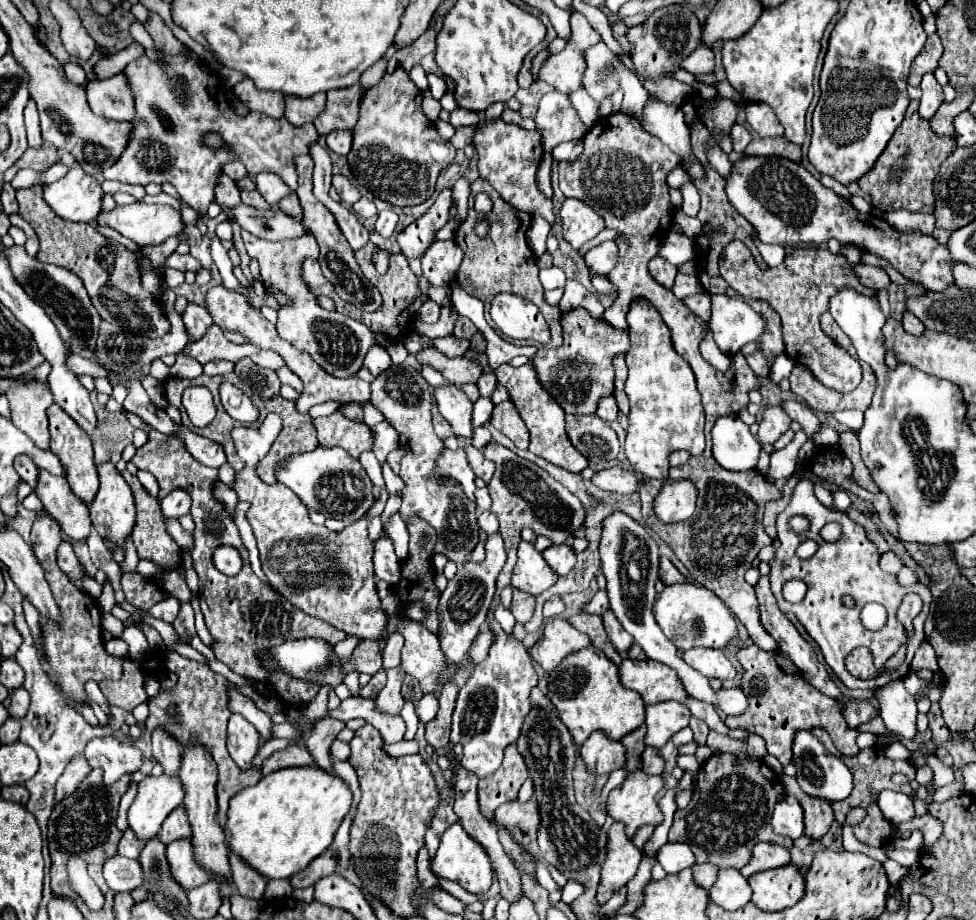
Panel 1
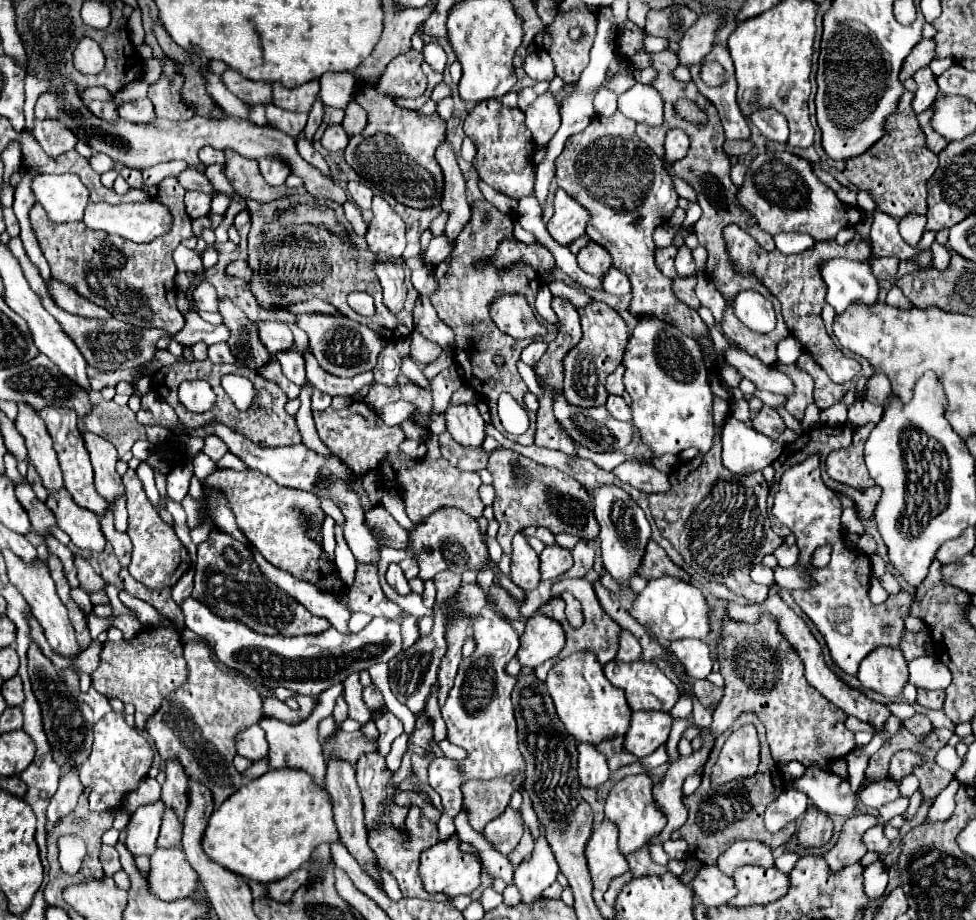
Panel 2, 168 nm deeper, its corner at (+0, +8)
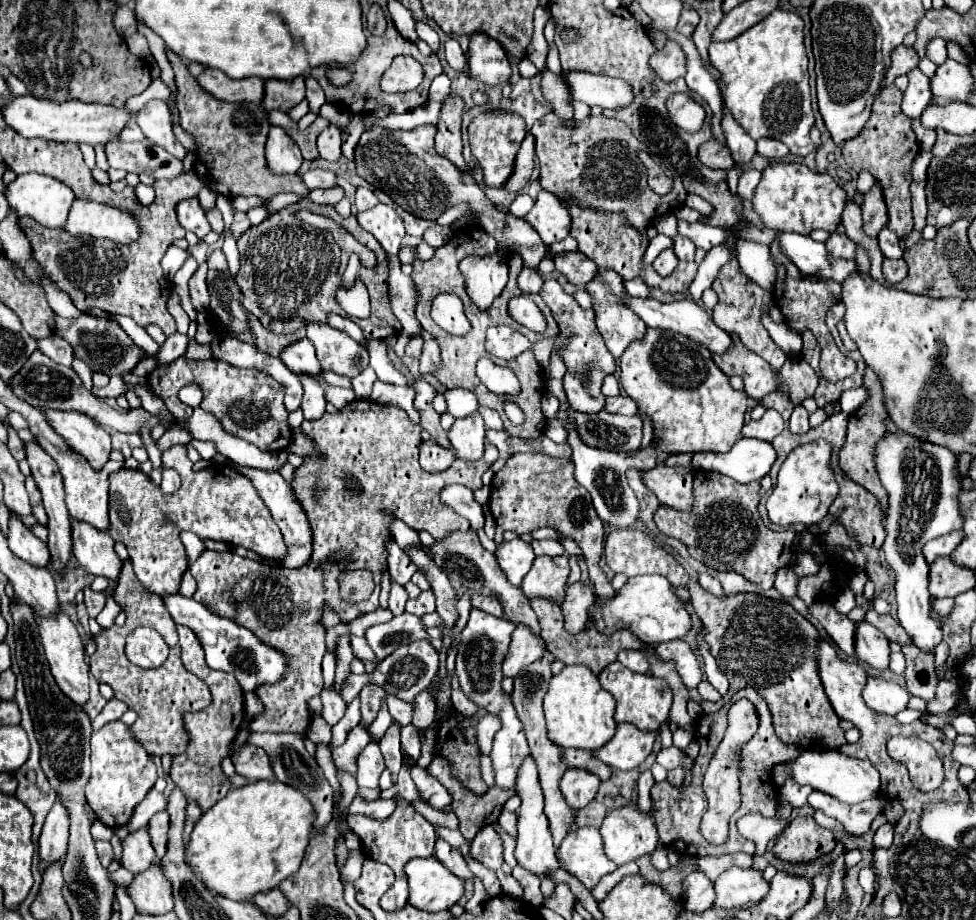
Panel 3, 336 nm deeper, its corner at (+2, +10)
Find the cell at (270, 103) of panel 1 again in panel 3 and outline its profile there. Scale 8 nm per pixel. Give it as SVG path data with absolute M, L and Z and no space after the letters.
M206 68L204 74L198 78L198 84L214 98L228 100L228 102L262 104L262 98L264 98L264 80L260 78L232 80L232 78L226 78L226 74L220 70Z

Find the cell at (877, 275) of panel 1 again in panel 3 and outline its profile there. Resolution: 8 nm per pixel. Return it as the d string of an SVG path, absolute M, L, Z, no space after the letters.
M884 258L882 272L884 272L884 278L890 284L896 284L902 278L906 278L906 262L904 260L888 260L888 258Z

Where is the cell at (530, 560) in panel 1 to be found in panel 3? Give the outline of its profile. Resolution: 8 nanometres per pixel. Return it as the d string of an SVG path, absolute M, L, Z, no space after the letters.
M514 538L514 540L498 546L496 558L498 558L500 568L508 574L510 584L520 586L520 582L532 568L532 562L536 556L534 556L534 550L528 542L524 542L522 538Z

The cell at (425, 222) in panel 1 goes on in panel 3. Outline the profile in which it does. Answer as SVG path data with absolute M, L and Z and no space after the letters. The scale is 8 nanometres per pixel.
M448 96L442 104L440 120L436 126L436 152L448 158L458 166L460 172L466 172L466 162L462 158L462 140L460 140L460 124L462 124L462 108L464 102L460 98Z

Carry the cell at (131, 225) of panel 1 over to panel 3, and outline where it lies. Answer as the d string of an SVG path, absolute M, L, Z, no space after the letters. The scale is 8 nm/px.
M76 200L70 208L66 226L70 234L110 238L120 244L132 244L140 236L140 222L126 210L108 204Z

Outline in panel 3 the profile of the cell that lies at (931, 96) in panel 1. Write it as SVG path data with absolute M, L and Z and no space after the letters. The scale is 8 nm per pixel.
M914 68L912 72L908 72L908 78L910 78L910 84L908 84L906 92L904 92L902 112L908 118L920 118L924 106L932 98L930 80L920 72L920 68Z

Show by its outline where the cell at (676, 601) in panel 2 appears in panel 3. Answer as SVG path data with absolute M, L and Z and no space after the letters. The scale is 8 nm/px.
M636 576L630 578L628 584L618 590L618 594L608 600L600 602L596 600L594 606L588 610L588 614L594 618L594 624L600 632L612 634L616 630L630 630L634 636L638 636L644 644L660 644L676 638L684 638L692 630L692 620L686 610L686 604L676 598L674 586L664 576Z

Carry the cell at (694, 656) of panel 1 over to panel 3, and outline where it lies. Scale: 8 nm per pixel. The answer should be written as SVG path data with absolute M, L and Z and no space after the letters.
M684 640L662 642L656 646L656 652L662 660L672 658L676 662L676 670L688 688L696 688L700 684L702 668L700 668L700 662L688 642L684 642Z

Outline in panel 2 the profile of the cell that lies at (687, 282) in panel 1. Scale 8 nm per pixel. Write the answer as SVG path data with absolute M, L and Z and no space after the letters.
M688 246L678 248L676 254L676 272L678 276L692 276L694 274L694 258L692 258L692 250Z

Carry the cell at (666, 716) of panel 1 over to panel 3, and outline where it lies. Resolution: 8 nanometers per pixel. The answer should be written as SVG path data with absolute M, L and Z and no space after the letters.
M622 722L616 728L614 738L596 750L596 758L612 766L614 770L630 770L640 766L652 752L656 732L636 730L636 726Z

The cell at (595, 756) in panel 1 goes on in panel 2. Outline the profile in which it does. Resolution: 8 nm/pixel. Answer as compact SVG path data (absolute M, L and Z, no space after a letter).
M578 744L578 778L580 786L584 788L598 788L604 784L610 776L610 770L606 768L606 760L594 752L594 746L590 744Z

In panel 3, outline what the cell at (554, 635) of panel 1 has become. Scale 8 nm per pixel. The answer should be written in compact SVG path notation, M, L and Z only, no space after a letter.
M516 626L510 642L510 650L502 662L504 676L516 676L522 668L540 660L546 652L546 642L540 634L528 630L528 626Z

